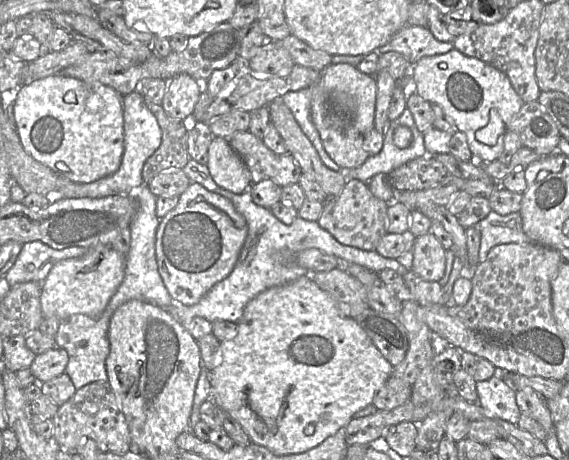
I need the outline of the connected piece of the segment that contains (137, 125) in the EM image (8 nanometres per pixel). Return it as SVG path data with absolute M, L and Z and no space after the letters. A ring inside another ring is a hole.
M139 89L123 96L123 113L124 152L119 169L114 174L91 183L77 183L59 177L58 187L54 190L52 197L54 200L62 198L99 198L117 194L134 196L144 185L142 169L147 159L161 144L161 128Z

